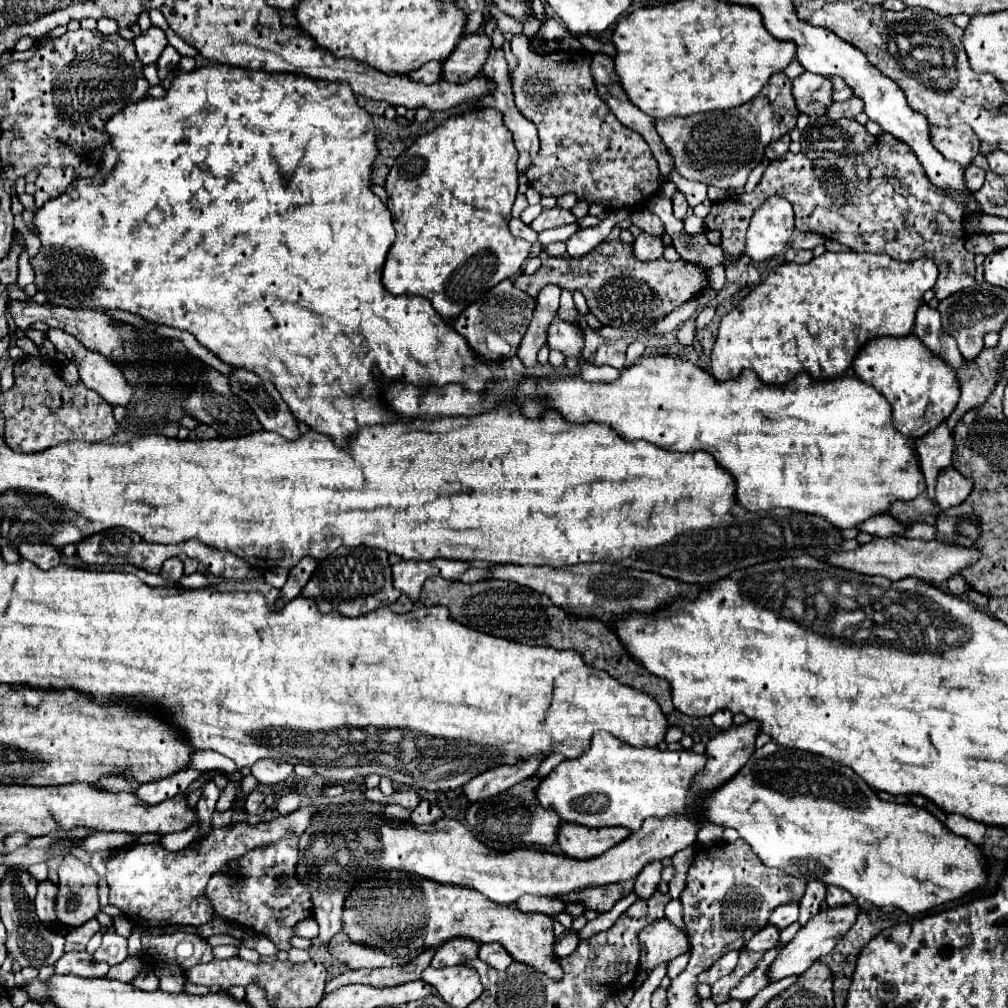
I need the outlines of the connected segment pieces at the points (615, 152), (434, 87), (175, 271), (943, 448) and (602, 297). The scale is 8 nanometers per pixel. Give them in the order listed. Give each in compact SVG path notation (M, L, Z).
M514 35L510 49L518 57L518 65L512 73L512 91L518 111L528 117L540 135L540 151L528 169L526 177L530 185L542 195L560 197L564 193L576 193L578 199L586 199L588 203L602 203L608 209L620 209L626 205L640 205L648 201L660 187L660 171L658 163L652 157L648 143L624 127L606 101L598 95L596 83L590 71L592 55L588 51L550 51L550 53L532 53L528 49L528 37Z
M356 61L356 87L352 87L356 95L364 95L368 99L378 99L378 101L388 101L390 105L404 105L408 109L416 109L416 107L426 107L430 111L442 111L442 109L450 109L460 105L466 99L474 99L480 97L488 91L494 89L494 85L484 77L484 75L476 75L474 79L470 79L468 83L456 85L456 83L446 83L446 81L436 81L432 85L424 85L424 83L416 83L410 81L404 75L384 75L378 73L376 69L370 69L368 65L360 65Z
M206 65L174 77L166 97L148 97L146 101L128 105L110 117L106 131L112 137L110 145L90 155L92 159L100 159L102 173L92 179L76 179L66 193L48 201L34 217L42 247L40 253L30 259L30 265L40 275L34 283L46 293L48 303L72 309L122 309L154 323L190 331L224 363L244 367L264 381L272 381L294 413L294 419L330 437L338 449L350 447L350 437L354 437L360 427L400 421L400 415L386 407L382 397L384 383L400 381L416 387L444 387L458 383L470 391L486 391L486 387L496 381L488 365L484 365L470 345L466 345L466 337L454 333L454 327L432 309L426 297L396 297L382 285L382 265L390 245L394 243L394 227L388 207L370 189L372 165L378 157L376 129L368 111L356 103L350 85L302 77L296 73L266 73L232 65Z
M942 423L930 435L920 437L916 441L916 451L920 455L920 467L926 477L926 495L934 501L936 499L936 479L940 469L952 465L954 457L954 435Z
M612 239L604 241L598 245L598 249L594 249L594 253L580 259L574 259L570 255L546 257L534 275L522 273L514 279L514 285L532 297L536 297L538 291L548 283L556 283L564 289L578 289L584 293L590 313L594 313L602 325L624 331L648 329L644 327L644 321L656 323L658 319L664 319L708 287L708 275L702 265L684 259L666 261L664 257L658 261L638 261L632 247L632 243Z

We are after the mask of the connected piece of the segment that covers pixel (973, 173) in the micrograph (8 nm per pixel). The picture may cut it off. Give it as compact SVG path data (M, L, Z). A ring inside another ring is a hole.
M970 165L968 167L968 175L966 175L966 185L970 187L970 189L974 189L974 193L984 185L984 177L986 177L986 173L980 169L980 167L974 167L974 165Z

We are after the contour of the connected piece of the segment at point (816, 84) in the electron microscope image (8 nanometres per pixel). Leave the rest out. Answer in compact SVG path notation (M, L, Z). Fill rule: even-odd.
M804 71L792 81L792 95L800 113L818 119L832 103L832 85L828 77Z

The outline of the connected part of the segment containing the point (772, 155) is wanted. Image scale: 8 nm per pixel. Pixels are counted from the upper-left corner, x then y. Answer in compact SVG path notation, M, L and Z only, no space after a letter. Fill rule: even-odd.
M784 135L780 141L776 141L776 143L772 143L772 145L766 147L766 157L768 157L770 161L774 161L774 159L782 157L782 155L788 151L788 147L790 147L790 137Z

